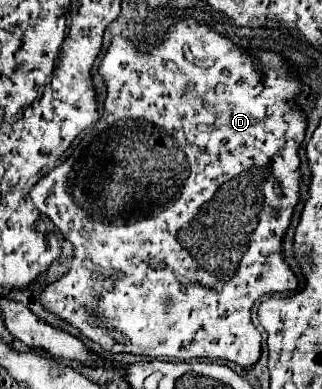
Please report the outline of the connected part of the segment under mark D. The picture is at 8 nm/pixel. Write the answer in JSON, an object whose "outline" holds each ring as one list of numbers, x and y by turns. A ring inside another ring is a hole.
{"outline":[[182,19,174,23,172,31,166,33,164,39,146,55,138,53,134,43,130,43,128,39,114,37,98,67,98,73,106,85,106,101,100,121,86,131,84,139,76,145,74,153,62,165,54,167,46,177,36,183,36,187,30,189,30,197,38,211,48,215,52,223,64,233,64,237,70,239,74,245,74,261,70,271,56,283,48,285,42,293,44,307,60,315,64,321,80,329,88,339,100,343,102,349,110,353,134,353,154,359,167,357,186,362,226,359,242,367,254,365,260,357,262,337,256,327,250,327,252,303,264,293,294,291,298,287,294,273,282,259,280,245,282,235,290,225,292,211,298,203,298,147,304,141,306,117,298,111,298,107,294,107,292,99,300,91,300,79,286,69,286,63,280,55,248,55,246,51,238,49,230,39,222,37,220,33,214,33,210,27,200,27,194,19],[136,209,150,209,152,213,136,217]]}

